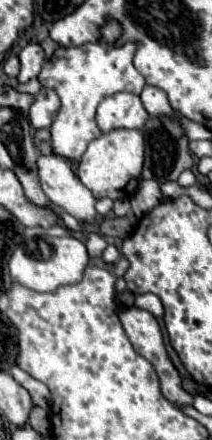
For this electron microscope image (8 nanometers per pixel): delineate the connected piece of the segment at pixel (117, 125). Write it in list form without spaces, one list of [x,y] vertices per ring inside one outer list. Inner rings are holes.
[[[117,93],[103,99],[97,107],[97,125],[101,133],[109,133],[113,129],[141,129],[147,121],[149,113],[145,111],[141,99],[133,93]]]

